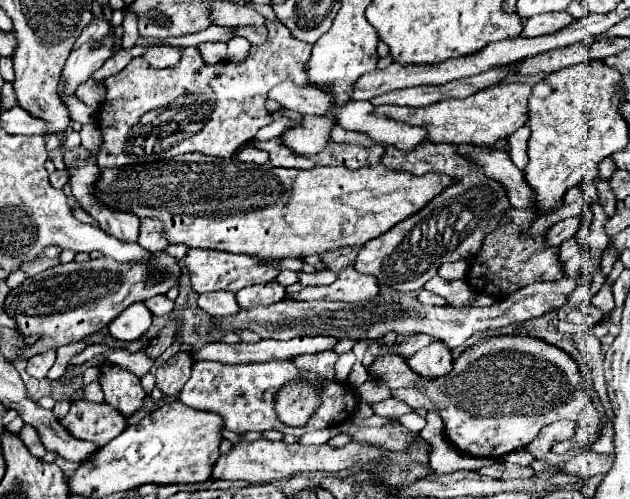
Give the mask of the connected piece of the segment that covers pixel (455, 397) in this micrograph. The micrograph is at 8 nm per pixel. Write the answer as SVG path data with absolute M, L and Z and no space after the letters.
M498 335L498 337L484 337L476 345L468 347L456 361L448 375L436 377L436 379L424 379L416 375L406 359L398 355L384 355L378 357L368 367L370 379L378 381L378 385L386 385L392 391L392 397L398 401L404 401L412 409L428 409L436 411L444 421L444 435L448 441L458 447L464 453L470 453L474 457L494 457L500 459L506 453L512 453L516 449L526 447L542 427L554 423L556 419L572 419L576 421L576 433L562 443L554 443L554 453L568 453L578 447L586 447L588 443L594 443L598 437L598 423L600 415L594 409L590 395L586 393L582 385L582 375L576 365L576 361L564 353L562 349L530 335Z

